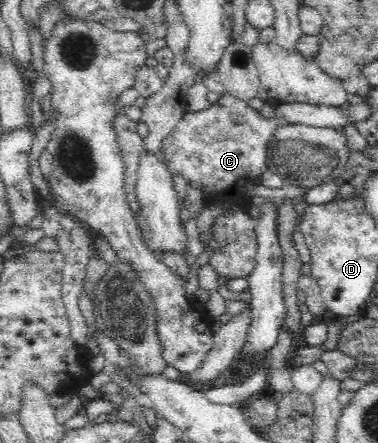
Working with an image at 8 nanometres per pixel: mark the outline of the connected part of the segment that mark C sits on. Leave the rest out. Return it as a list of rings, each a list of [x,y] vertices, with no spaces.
[[[226,92],[220,94],[217,101],[208,108],[199,111],[187,111],[184,119],[176,125],[174,131],[161,141],[160,156],[172,175],[182,175],[190,188],[200,189],[205,204],[212,204],[222,209],[220,219],[214,219],[212,232],[214,240],[222,242],[224,247],[210,257],[210,264],[217,274],[222,277],[246,277],[252,271],[257,256],[256,219],[248,214],[251,207],[250,196],[246,191],[252,186],[260,184],[262,174],[266,171],[266,149],[273,137],[274,129],[284,124],[281,119],[263,118],[254,108],[248,106],[247,101],[238,99]]]

